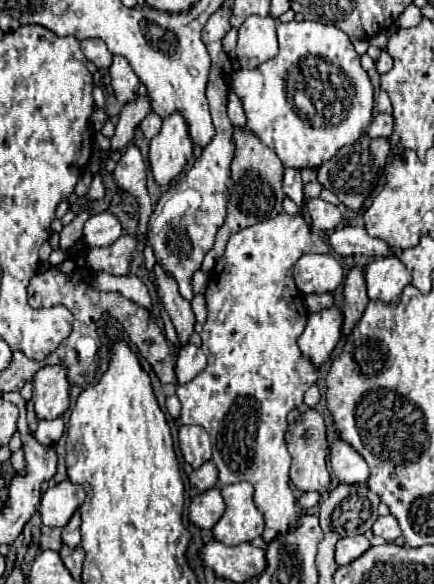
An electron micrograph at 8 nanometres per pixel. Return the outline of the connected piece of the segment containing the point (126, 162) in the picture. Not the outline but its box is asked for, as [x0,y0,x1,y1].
[112,144,156,278]

